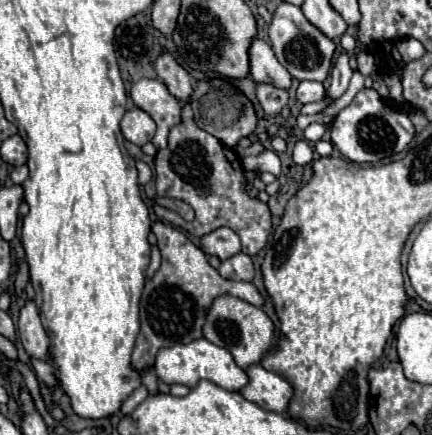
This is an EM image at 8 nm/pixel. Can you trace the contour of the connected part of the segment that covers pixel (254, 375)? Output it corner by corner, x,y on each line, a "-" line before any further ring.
250,365
246,369
246,375
248,375
248,385
240,389
240,395
244,399
274,413
286,411
288,401
292,397
292,387
284,377
266,371
260,365

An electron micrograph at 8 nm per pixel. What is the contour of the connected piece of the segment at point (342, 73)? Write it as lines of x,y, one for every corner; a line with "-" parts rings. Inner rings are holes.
340,55
332,73
330,73
330,89
328,89
328,99
330,103
334,103
336,99
340,99
346,89
348,89
348,83
350,83
350,77
352,77
352,69
348,65
348,55

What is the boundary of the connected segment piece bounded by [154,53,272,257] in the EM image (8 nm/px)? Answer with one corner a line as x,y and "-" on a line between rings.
162,53
156,59
156,73
158,79
168,87
168,91
184,103
182,107
182,119
180,123
170,131
168,135
168,147
160,149
154,157
156,165
156,195
158,197
174,197
182,199
190,207
194,207
194,221
186,223
182,217
178,217
174,211
164,209
160,205
154,205
154,213
160,221
168,221
182,231
188,231
190,235
202,237
218,227
230,227
236,231
236,235
242,241
242,253
256,255
264,249
272,221
270,221
270,209
264,201
250,197
244,193
244,169
238,159
238,155
220,143
214,135
200,129
194,121
192,111
192,93
194,93
194,81
190,75
176,63
176,59
170,53

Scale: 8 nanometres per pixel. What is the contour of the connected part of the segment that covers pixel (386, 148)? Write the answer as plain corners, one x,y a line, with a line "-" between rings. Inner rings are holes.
362,89
352,99
348,107
344,107
334,123
332,123
332,145
350,161
354,163
380,163
400,151
406,149
406,145
414,137
414,125
408,119
406,113
392,109
386,105
374,89

